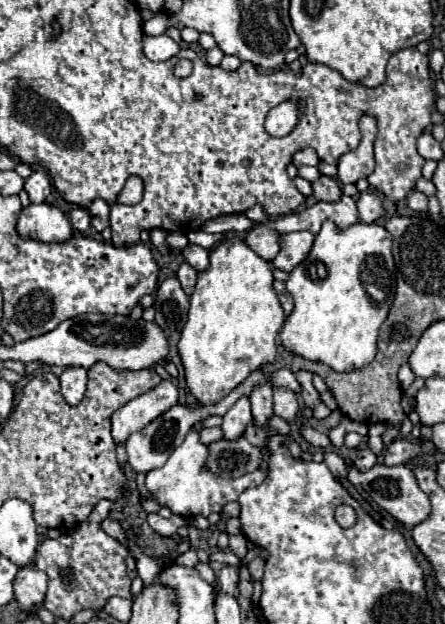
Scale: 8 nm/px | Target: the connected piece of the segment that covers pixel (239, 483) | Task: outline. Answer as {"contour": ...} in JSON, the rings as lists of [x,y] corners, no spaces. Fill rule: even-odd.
{"contour":[[[190,431],[184,443],[174,449],[174,453],[170,455],[164,467],[146,473],[146,489],[152,495],[152,499],[160,505],[166,505],[172,513],[182,517],[188,515],[208,517],[214,511],[222,511],[226,503],[236,501],[244,489],[260,485],[266,477],[266,471],[254,471],[238,479],[222,479],[206,471],[206,457],[208,457],[208,447],[198,441],[198,431]]]}

